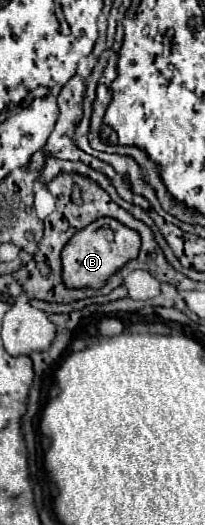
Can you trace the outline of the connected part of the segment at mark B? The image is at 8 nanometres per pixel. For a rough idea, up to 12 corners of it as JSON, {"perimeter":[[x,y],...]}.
{"perimeter":[[99,217],[63,249],[67,287],[101,287],[141,237]]}

